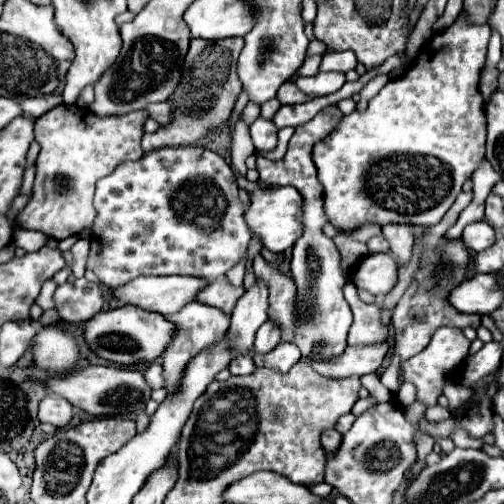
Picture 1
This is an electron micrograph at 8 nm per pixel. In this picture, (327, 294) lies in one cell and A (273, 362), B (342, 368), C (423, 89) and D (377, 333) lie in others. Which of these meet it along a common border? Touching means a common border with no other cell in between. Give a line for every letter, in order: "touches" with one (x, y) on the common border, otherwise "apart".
A: touches (298, 348)
B: touches (330, 359)
C: touches (317, 170)
D: touches (350, 310)

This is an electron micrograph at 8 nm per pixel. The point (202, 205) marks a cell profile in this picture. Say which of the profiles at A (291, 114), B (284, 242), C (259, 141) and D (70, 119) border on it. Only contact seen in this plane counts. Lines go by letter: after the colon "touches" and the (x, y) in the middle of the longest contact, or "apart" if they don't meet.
A: apart
B: touches (245, 222)
C: apart
D: touches (105, 176)

